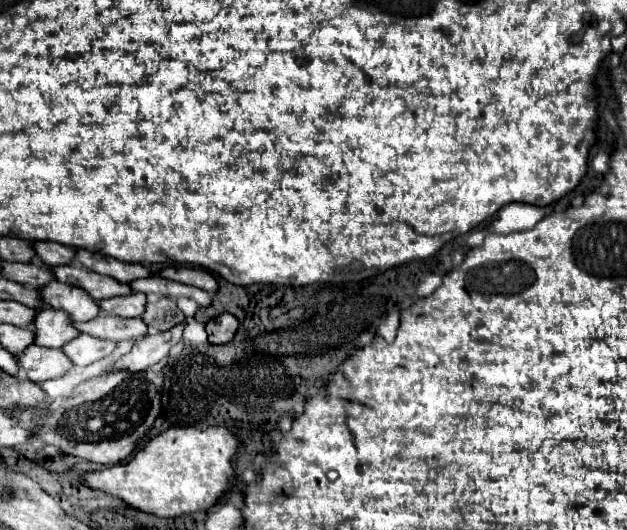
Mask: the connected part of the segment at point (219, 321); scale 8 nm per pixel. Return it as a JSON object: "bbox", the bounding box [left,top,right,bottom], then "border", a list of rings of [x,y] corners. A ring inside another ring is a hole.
{"bbox":[206,313,238,345],"border":[[[222,313],[222,315],[218,315],[206,323],[208,341],[212,345],[224,345],[224,343],[232,341],[236,329],[238,329],[238,319],[230,313]]]}

